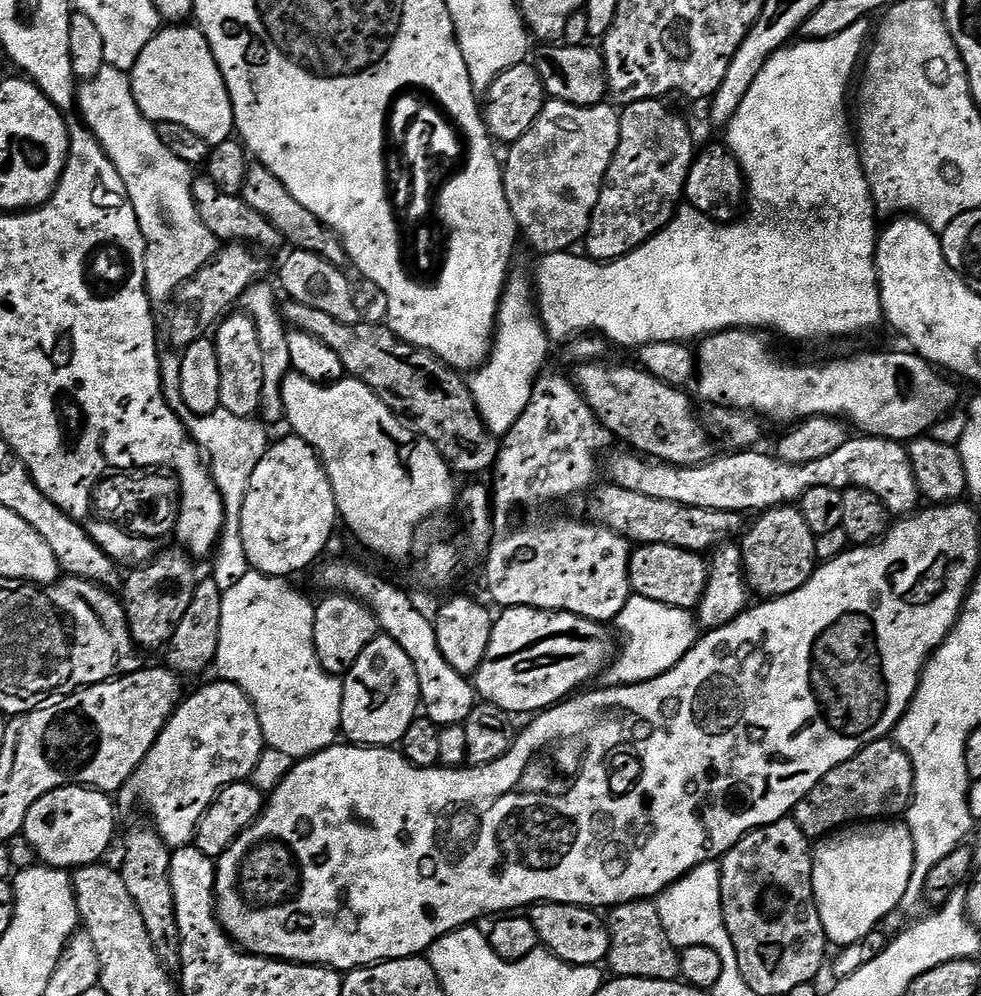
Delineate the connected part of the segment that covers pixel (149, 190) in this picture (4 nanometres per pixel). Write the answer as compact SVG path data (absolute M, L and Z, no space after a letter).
M105 67L93 80L85 80L78 88L79 119L90 129L114 164L114 170L126 186L126 194L138 214L138 226L144 239L144 287L153 305L171 301L176 291L191 280L198 270L212 262L218 251L218 241L198 218L194 206L193 165L170 154L162 142L157 125L147 120L134 102L131 75L117 68Z

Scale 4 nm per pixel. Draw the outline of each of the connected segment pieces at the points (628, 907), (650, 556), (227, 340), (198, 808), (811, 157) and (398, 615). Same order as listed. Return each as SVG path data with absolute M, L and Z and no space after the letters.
M635 900L629 904L619 904L618 907L607 913L606 923L610 934L610 950L606 968L612 971L613 977L629 976L647 980L674 980L680 976L680 952L672 945L670 938L666 938L662 918L658 918L658 910L652 900Z
M641 544L630 558L630 582L635 595L675 608L695 609L704 597L710 575L705 557L669 544Z
M247 314L236 315L225 316L214 332L214 343L218 352L218 374L222 374L220 406L230 416L255 417L264 400L262 346L252 319Z
M217 679L215 683L198 689L193 696L185 695L181 699L144 761L135 774L120 787L118 793L121 809L132 808L139 800L148 807L153 820L151 823L157 834L172 850L187 848L195 841L198 822L204 817L208 807L216 801L216 795L223 788L247 781L254 766L258 766L258 758L266 747L262 726L250 698L246 698L244 691L230 682Z
M859 20L854 22L854 26L850 26L847 30L842 30L842 34L834 34L834 38L826 38L825 40L806 40L801 39L800 44L797 42L789 43L787 46L780 49L772 55L766 62L766 66L758 74L758 78L754 78L754 86L750 86L750 90L746 94L746 98L742 98L742 106L738 106L738 114L734 114L734 118L726 129L726 147L733 156L736 157L737 162L740 164L740 169L744 171L744 179L746 181L746 211L739 218L726 223L717 224L715 220L704 216L698 210L689 208L687 206L681 207L673 216L672 221L663 228L658 234L654 234L645 244L638 246L630 254L626 254L622 258L608 262L600 263L594 260L589 260L583 255L572 256L571 251L567 252L550 252L539 257L540 261L536 264L536 276L534 272L534 295L536 298L536 306L540 321L543 322L544 328L548 331L549 341L556 342L556 340L564 340L568 342L573 339L577 334L599 334L605 341L611 342L613 340L616 344L621 344L624 348L635 349L637 346L646 344L653 344L654 342L674 342L675 344L683 344L685 342L696 342L705 336L710 336L714 332L727 332L730 328L743 328L745 330L769 330L773 328L776 332L781 332L784 336L789 336L792 340L820 340L823 336L856 336L859 332L868 332L871 328L876 328L882 324L884 320L884 307L880 301L880 280L876 277L876 241L878 239L878 224L876 228L876 219L878 213L876 205L872 202L872 191L868 189L868 179L864 173L864 167L860 161L860 149L857 141L854 139L854 132L848 129L848 112L844 109L844 91L848 88L848 79L852 76L852 71L856 68L856 59L861 56L866 48L866 40L864 44L864 35L868 32L870 26L868 20Z
M328 564L324 568L324 584L336 594L353 596L355 600L366 605L376 616L380 624L380 632L389 636L414 662L414 674L418 674L420 687L420 703L427 719L433 720L441 728L449 728L455 724L464 724L470 718L470 710L478 703L478 693L469 677L458 674L446 658L442 658L442 650L438 650L438 634L435 623L399 588L382 577L372 577L364 568L356 564Z

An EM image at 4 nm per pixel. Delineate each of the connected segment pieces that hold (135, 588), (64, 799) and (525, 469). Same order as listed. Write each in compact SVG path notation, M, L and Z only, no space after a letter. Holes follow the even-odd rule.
M180 550L168 552L164 557L153 558L146 564L133 567L122 584L122 603L130 634L137 648L163 649L172 640L178 622L182 622L190 606L190 598L198 583L198 575L192 569L193 561ZM192 563L192 564L191 564Z
M83 786L59 788L30 806L22 835L34 846L41 865L65 870L84 868L105 859L116 832L116 812L117 805L107 792Z
M549 374L541 375L537 380L534 390L530 394L530 406L526 406L522 418L518 418L518 422L514 422L512 429L502 438L502 443L499 445L497 460L494 465L494 473L496 472L496 485L491 485L490 488L490 503L494 509L495 515L508 516L515 508L540 508L543 504L552 504L555 500L564 500L567 496L576 496L580 492L580 488L585 490L591 489L597 483L596 480L596 459L600 456L600 451L607 446L610 441L610 433L604 429L602 422L594 414L594 410L590 410L590 406L584 401L583 394L571 379L568 380L564 376L548 376Z

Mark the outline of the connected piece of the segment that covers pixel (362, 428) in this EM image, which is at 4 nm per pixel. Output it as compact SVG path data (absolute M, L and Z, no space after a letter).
M289 374L282 382L280 387L279 407L284 407L284 416L288 419L288 424L295 435L301 438L313 448L324 463L326 474L330 478L330 486L334 490L334 498L336 499L336 510L339 519L356 535L356 540L364 548L369 548L376 556L381 556L384 560L404 560L408 555L411 557L412 552L412 535L416 532L419 524L424 524L431 518L435 512L444 512L448 507L455 505L458 500L458 487L456 488L457 477L450 469L446 460L438 449L424 436L417 434L401 417L390 411L385 404L374 394L374 390L370 390L370 386L366 386L360 380L345 378L339 380L337 384L315 384L306 378L295 374Z

